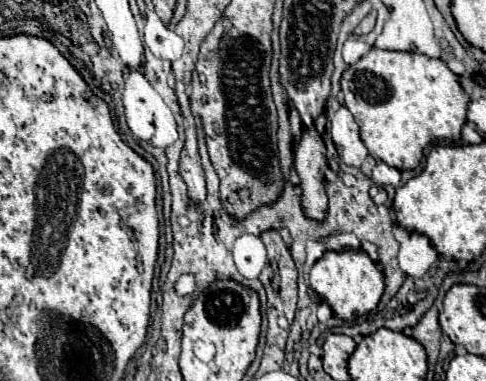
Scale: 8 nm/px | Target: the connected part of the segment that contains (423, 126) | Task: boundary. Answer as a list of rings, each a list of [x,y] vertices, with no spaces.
[[[373,47],[365,57],[361,57],[355,65],[347,67],[341,77],[343,93],[351,93],[355,99],[345,101],[345,107],[353,113],[359,129],[361,141],[369,149],[369,155],[395,167],[399,171],[419,167],[423,149],[433,141],[451,142],[458,145],[461,141],[461,129],[467,118],[469,97],[465,95],[459,83],[459,77],[441,61],[431,59],[421,53],[401,53],[401,51],[383,51]]]

